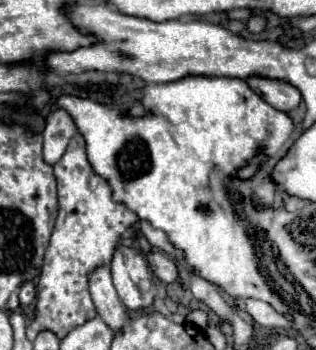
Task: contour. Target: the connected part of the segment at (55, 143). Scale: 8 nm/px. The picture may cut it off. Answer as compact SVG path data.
M58 108L50 112L46 116L46 126L44 126L44 160L48 164L56 164L62 158L74 134L76 134L76 124L66 110Z

